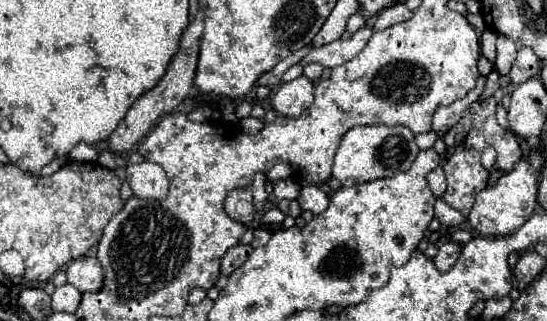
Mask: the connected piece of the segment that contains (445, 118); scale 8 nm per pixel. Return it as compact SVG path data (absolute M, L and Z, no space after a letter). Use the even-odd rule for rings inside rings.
M480 76L474 90L470 90L462 100L456 100L448 106L440 106L436 112L434 112L434 118L432 118L432 130L442 138L464 114L466 110L470 108L472 102L476 102L480 98L480 94L484 92L484 84L486 84L486 78Z

